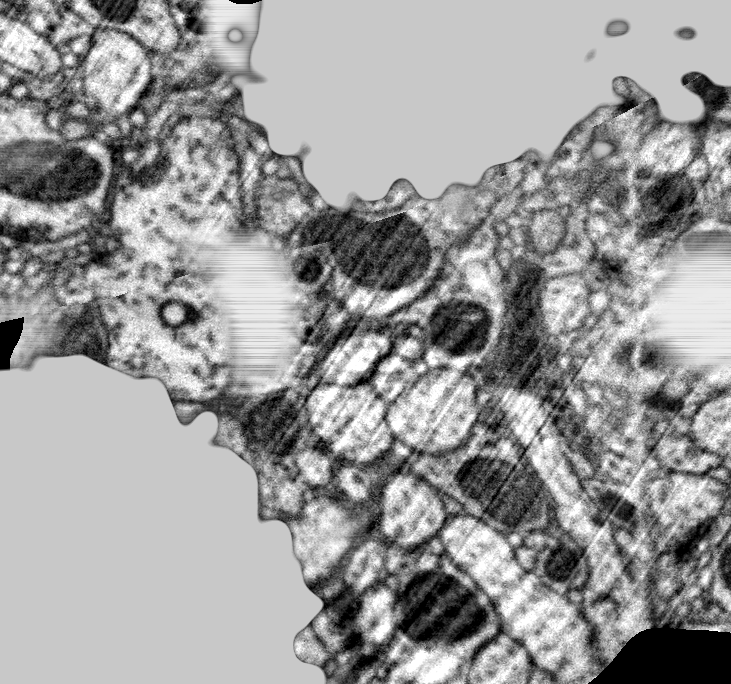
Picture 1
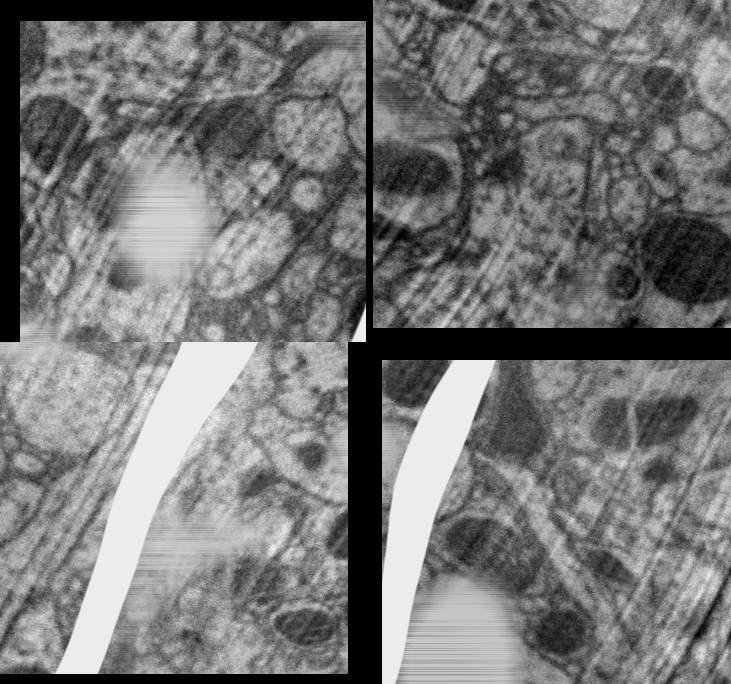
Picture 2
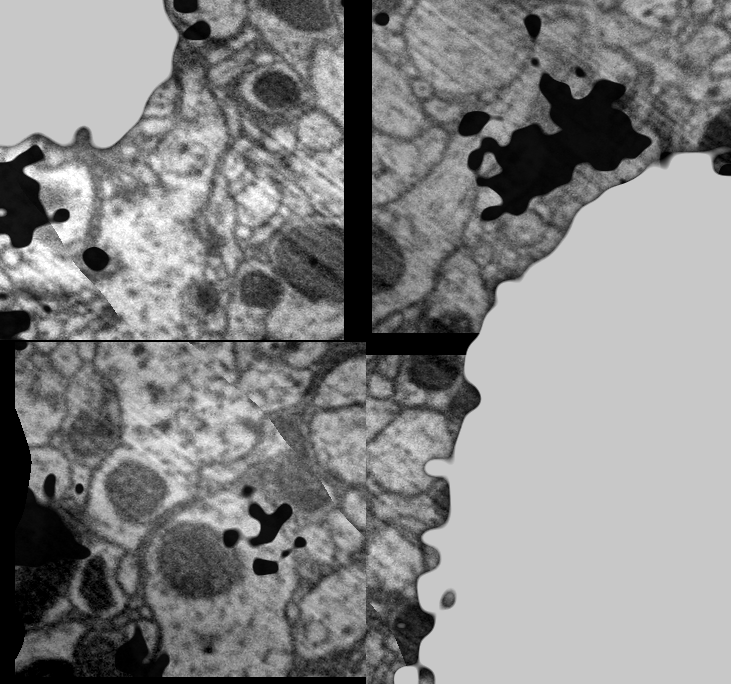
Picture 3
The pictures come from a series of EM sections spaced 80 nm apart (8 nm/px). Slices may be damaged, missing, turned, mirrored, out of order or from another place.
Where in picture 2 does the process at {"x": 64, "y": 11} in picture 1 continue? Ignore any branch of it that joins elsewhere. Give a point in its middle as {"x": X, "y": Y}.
{"x": 402, "y": 28}

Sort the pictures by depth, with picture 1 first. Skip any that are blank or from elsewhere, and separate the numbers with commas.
1, 2, 3

